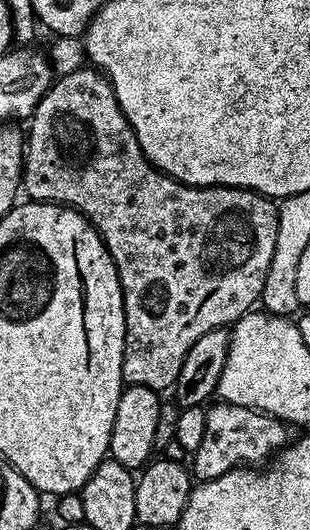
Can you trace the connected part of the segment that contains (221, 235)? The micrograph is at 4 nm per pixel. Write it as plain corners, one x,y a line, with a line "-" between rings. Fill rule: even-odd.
82,66
71,74
54,79
44,98
33,109
28,121
25,159
23,161
23,192
30,201
46,204
63,204
66,208
74,208
85,213
86,218
95,226
95,230
103,238
107,250
117,267
123,306
125,307
125,353
121,378
126,385
147,386
158,394
172,389
179,378
179,369
183,366
183,358
187,358
187,350
195,346
195,341
207,330
224,328
241,319
260,301
263,282
267,278
267,266
271,266
271,254
275,254
275,234
277,233
278,205
270,197
261,196
249,188
228,188
222,184
212,184
209,188
200,188
198,184
183,184
175,177
161,172
148,160
139,146
139,138
135,138
135,130
127,122
119,102
115,98
115,90
103,72
92,66

